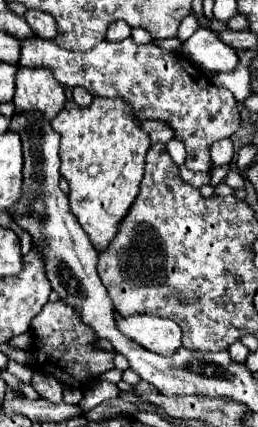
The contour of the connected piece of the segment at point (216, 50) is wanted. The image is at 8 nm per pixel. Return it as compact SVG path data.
M200 28L188 40L184 40L182 54L202 70L232 72L240 64L238 54L230 46L220 42L216 32L208 28Z

